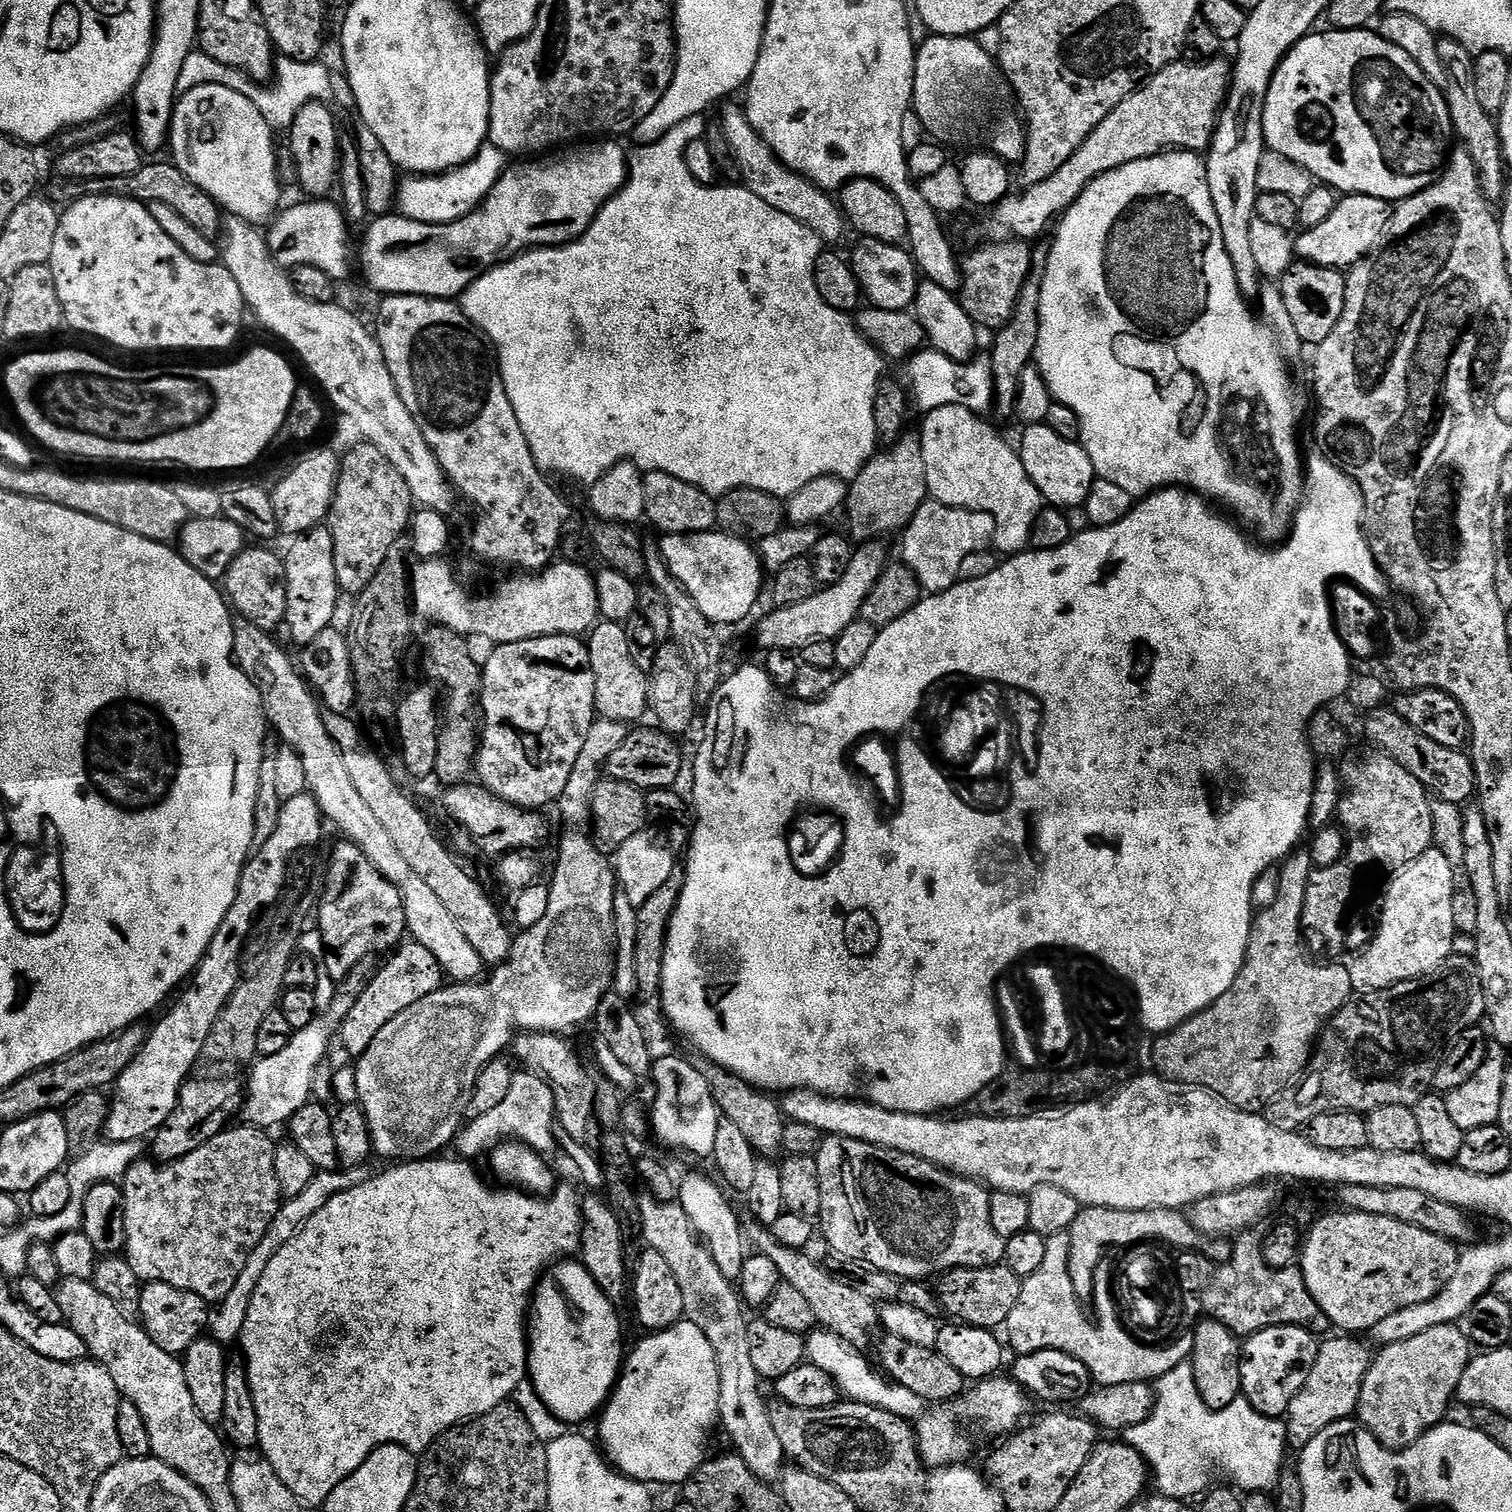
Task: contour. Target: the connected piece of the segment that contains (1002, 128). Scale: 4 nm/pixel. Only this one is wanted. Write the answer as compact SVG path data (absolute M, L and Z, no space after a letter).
M929 34L919 44L910 108L933 141L945 146L987 146L1005 162L1024 159L1028 141L1025 121L1010 103L1010 92L997 61L974 38Z

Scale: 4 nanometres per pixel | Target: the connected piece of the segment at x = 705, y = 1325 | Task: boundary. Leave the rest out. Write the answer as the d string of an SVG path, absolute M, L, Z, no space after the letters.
M644 1194L639 1197L638 1211L638 1232L639 1235L644 1235L643 1243L658 1250L658 1254L666 1258L678 1287L682 1290L684 1319L694 1322L694 1326L698 1326L698 1330L706 1334L706 1342L710 1342L710 1346L714 1348L720 1383L719 1423L722 1425L722 1432L724 1428L725 1434L732 1439L732 1448L745 1460L746 1466L758 1479L779 1481L786 1467L786 1457L782 1442L774 1430L774 1422L770 1422L769 1401L764 1401L764 1396L760 1393L761 1376L750 1358L750 1342L747 1340L749 1321L744 1318L746 1308L739 1291L734 1287L733 1281L725 1278L722 1270L718 1270L718 1262L714 1262L707 1244L696 1233L696 1228L682 1205L678 1202L658 1202L653 1196Z

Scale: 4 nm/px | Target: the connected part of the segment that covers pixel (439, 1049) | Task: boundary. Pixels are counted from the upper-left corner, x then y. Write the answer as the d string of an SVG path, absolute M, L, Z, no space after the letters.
M599 718L590 726L586 746L582 746L570 782L566 782L566 790L558 801L565 832L560 840L560 853L556 856L556 873L550 879L546 914L542 914L538 926L523 929L513 939L508 963L495 965L491 969L492 977L490 972L483 982L452 982L434 994L426 994L422 1002L414 1002L410 1010L402 1010L402 1014L390 1018L390 1022L374 1034L370 1050L355 1061L358 1103L366 1116L372 1151L377 1157L385 1156L388 1162L411 1162L441 1153L438 1151L446 1144L451 1145L462 1127L462 1101L475 1086L478 1074L503 1053L500 1052L503 1048L505 1051L511 1045L517 1030L568 1034L571 1028L587 1020L589 1023L596 1015L598 1002L613 991L616 965L614 898L618 894L616 870L613 861L597 848L588 831L592 822L592 795L598 779L596 771L599 768L601 771L610 754L626 742L629 731L629 725Z

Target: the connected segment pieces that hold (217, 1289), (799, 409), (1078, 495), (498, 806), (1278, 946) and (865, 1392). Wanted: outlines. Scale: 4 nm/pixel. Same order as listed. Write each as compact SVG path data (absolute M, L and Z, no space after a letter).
M228 1126L216 1137L210 1138L200 1149L193 1153L186 1154L185 1157L168 1163L157 1163L152 1158L141 1158L130 1166L130 1170L123 1178L122 1189L125 1200L125 1230L126 1242L123 1248L123 1255L130 1262L130 1270L138 1274L142 1282L149 1284L165 1284L166 1286L178 1286L178 1290L186 1290L190 1294L198 1294L198 1298L209 1302L219 1302L230 1294L234 1287L234 1282L238 1282L238 1277L242 1275L242 1270L246 1266L246 1258L254 1254L254 1246L262 1242L266 1230L270 1230L270 1222L274 1222L274 1214L278 1214L282 1203L278 1178L274 1178L274 1150L277 1146L275 1139L271 1140L269 1133L263 1128L243 1126L244 1128L234 1128Z
M704 116L686 118L686 122L678 122L678 126L674 126L666 134L662 134L662 138L658 138L658 142L637 147L635 149L637 152L633 151L629 155L628 179L624 181L623 188L604 203L602 210L594 218L594 222L580 235L578 240L571 240L569 244L551 248L533 248L521 252L519 256L498 265L497 268L490 269L483 276L479 276L464 292L464 295L459 297L460 309L466 314L466 318L470 318L470 322L474 322L474 326L482 329L488 335L488 339L492 340L500 366L500 377L506 386L506 394L510 398L510 406L514 406L514 414L518 414L518 426L522 426L522 434L526 434L526 442L534 454L536 464L545 474L557 472L560 476L569 476L570 479L577 480L578 483L584 484L583 486L591 486L594 482L598 482L598 478L602 478L602 474L606 474L606 470L610 470L616 464L628 461L637 464L645 473L664 471L666 474L674 475L682 482L700 487L713 498L722 497L728 492L733 492L736 488L753 488L754 490L762 490L771 496L787 498L798 490L802 490L802 486L806 486L806 482L814 482L814 478L822 478L823 476L837 476L839 480L851 482L878 451L876 427L872 424L872 419L874 418L874 398L880 381L885 375L886 361L880 355L876 345L871 344L856 329L855 319L849 313L834 310L834 306L826 306L826 302L822 302L822 294L818 294L818 286L816 285L816 260L822 251L822 241L819 236L814 234L814 230L802 226L802 222L790 218L790 214L782 214L782 210L774 210L774 206L762 202L762 198L758 198L758 194L754 194L749 188L743 186L720 188L721 186L709 186L694 182L690 170L686 170L684 148L690 146L690 142L705 139L706 123L704 124L704 122L706 122Z
M1046 424L1027 425L1018 451L1031 481L1038 486L1041 497L1061 510L1084 504L1096 479L1093 463L1082 444L1059 438Z
M465 782L449 787L444 796L444 812L472 839L480 852L491 858L499 858L510 852L532 850L544 840L548 824L541 813L526 808L515 808L510 802L498 798L479 782Z
M1304 846L1291 852L1287 860L1279 865L1278 896L1268 909L1255 913L1242 970L1238 970L1230 990L1226 990L1222 998L1177 1028L1171 1028L1152 1040L1152 1068L1155 1075L1171 1080L1173 1084L1204 1088L1236 1108L1256 1110L1275 1101L1285 1091L1283 1088L1307 1069L1324 1025L1354 996L1350 974L1343 963L1317 962L1310 958L1302 939L1302 910L1313 871L1311 854Z
M827 1330L813 1331L806 1340L807 1363L818 1366L818 1370L825 1372L833 1385L843 1395L844 1392L848 1395L845 1397L849 1401L881 1408L909 1422L919 1420L926 1411L926 1402L922 1398L918 1398L918 1394L913 1394L911 1390L906 1390L906 1386L893 1384L891 1380L881 1375L875 1367L872 1369L859 1352L861 1351L857 1347L847 1344L841 1336L836 1336L833 1332Z

